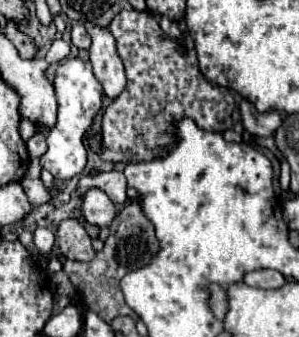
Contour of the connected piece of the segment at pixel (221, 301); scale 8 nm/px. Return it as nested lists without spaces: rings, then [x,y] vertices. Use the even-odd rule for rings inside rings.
[[[211,285],[211,309],[215,315],[227,313],[227,293],[215,285]]]

